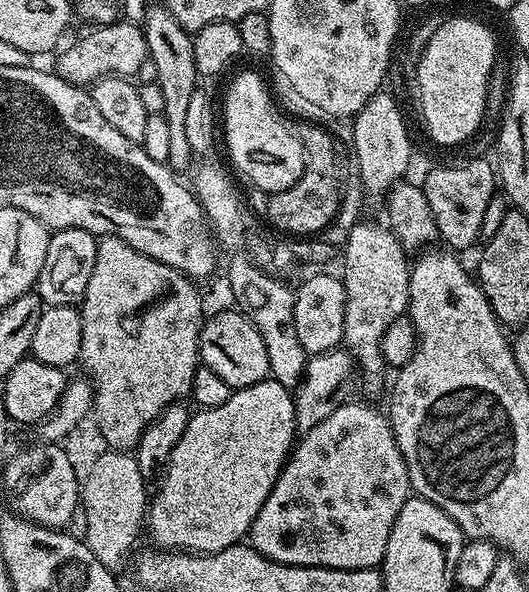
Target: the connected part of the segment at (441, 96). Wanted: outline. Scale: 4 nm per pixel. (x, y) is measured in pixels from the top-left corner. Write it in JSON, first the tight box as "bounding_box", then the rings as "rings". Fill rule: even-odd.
{"bounding_box":[414,18,497,146],"rings":[[[447,18],[436,25],[429,44],[414,63],[415,82],[419,85],[419,110],[427,125],[427,134],[439,146],[459,146],[467,142],[479,130],[483,118],[488,117],[487,89],[491,75],[497,70],[495,65],[495,34],[483,22],[475,18]]]}

